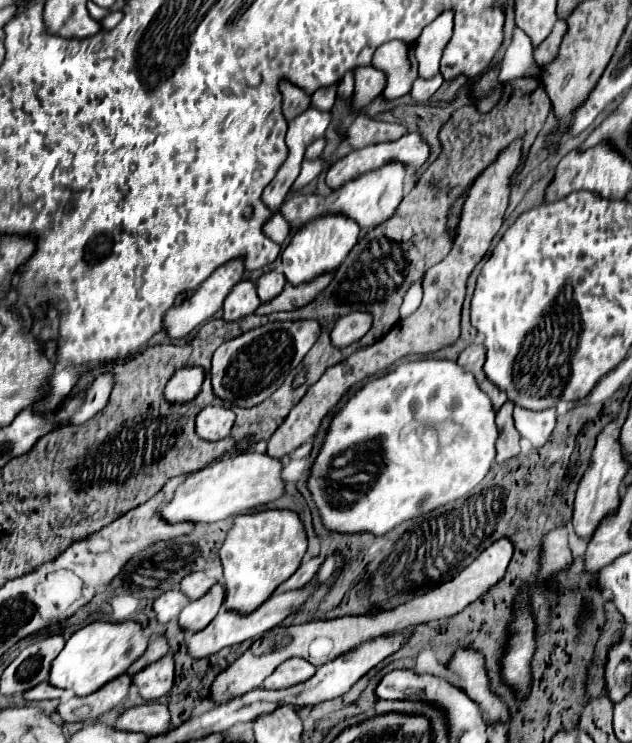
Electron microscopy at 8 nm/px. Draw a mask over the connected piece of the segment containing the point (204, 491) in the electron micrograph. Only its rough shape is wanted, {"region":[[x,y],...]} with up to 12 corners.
{"region":[[247,452],[187,476],[157,508],[211,524],[283,494],[281,462]]}

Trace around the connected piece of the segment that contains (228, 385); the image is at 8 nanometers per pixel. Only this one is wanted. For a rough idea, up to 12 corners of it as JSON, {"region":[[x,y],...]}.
{"region":[[271,322],[223,342],[213,392],[251,408],[317,340],[317,322]]}

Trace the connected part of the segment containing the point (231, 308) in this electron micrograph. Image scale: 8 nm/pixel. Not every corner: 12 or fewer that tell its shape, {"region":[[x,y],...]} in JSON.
{"region":[[242,280],[223,304],[223,320],[253,314],[261,301],[256,285]]}

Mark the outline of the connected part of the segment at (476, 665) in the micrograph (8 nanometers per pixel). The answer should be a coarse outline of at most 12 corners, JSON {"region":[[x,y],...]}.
{"region":[[471,648],[457,650],[447,672],[487,712],[511,720],[489,690],[485,660]]}

